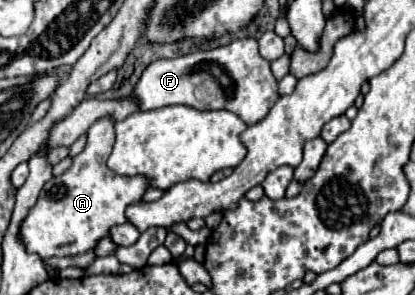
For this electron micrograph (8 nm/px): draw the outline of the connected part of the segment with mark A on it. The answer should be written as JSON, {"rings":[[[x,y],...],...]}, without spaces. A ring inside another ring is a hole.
{"rings":[[[102,117],[88,129],[86,149],[72,159],[72,167],[58,177],[52,177],[26,219],[20,223],[20,241],[28,253],[46,257],[80,255],[106,237],[110,225],[126,223],[126,207],[138,203],[146,191],[146,177],[118,177],[106,167],[106,159],[114,145],[114,119]]]}

